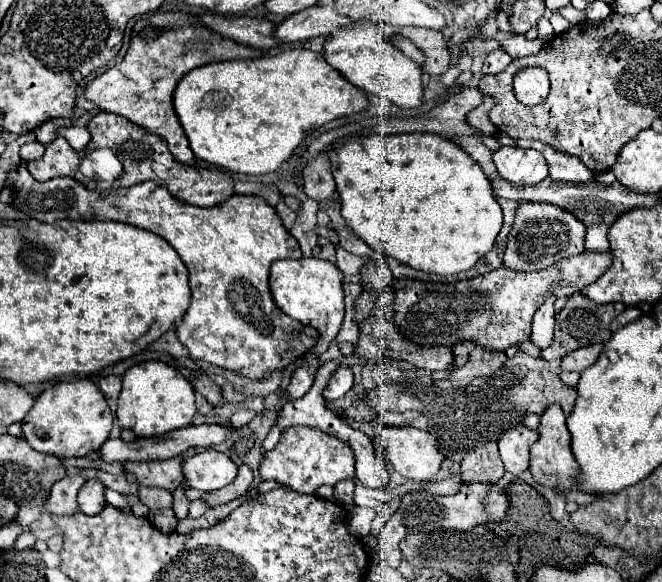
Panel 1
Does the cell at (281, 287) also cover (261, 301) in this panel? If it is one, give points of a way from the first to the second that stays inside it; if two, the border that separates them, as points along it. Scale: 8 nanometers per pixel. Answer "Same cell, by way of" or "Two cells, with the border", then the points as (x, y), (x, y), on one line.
Two cells, with the border (303, 258), (297, 259), (297, 261), (294, 259), (273, 261), (270, 266), (269, 275), (270, 292), (276, 308), (279, 308), (285, 315), (300, 323)

